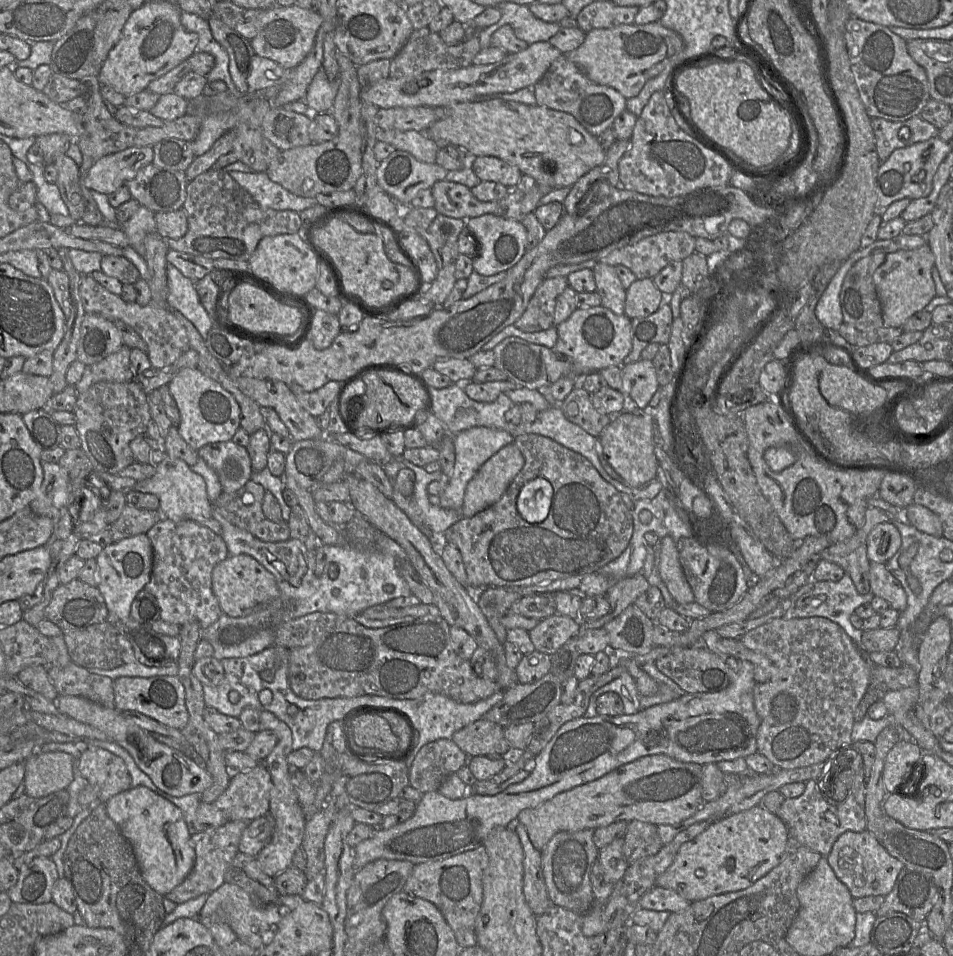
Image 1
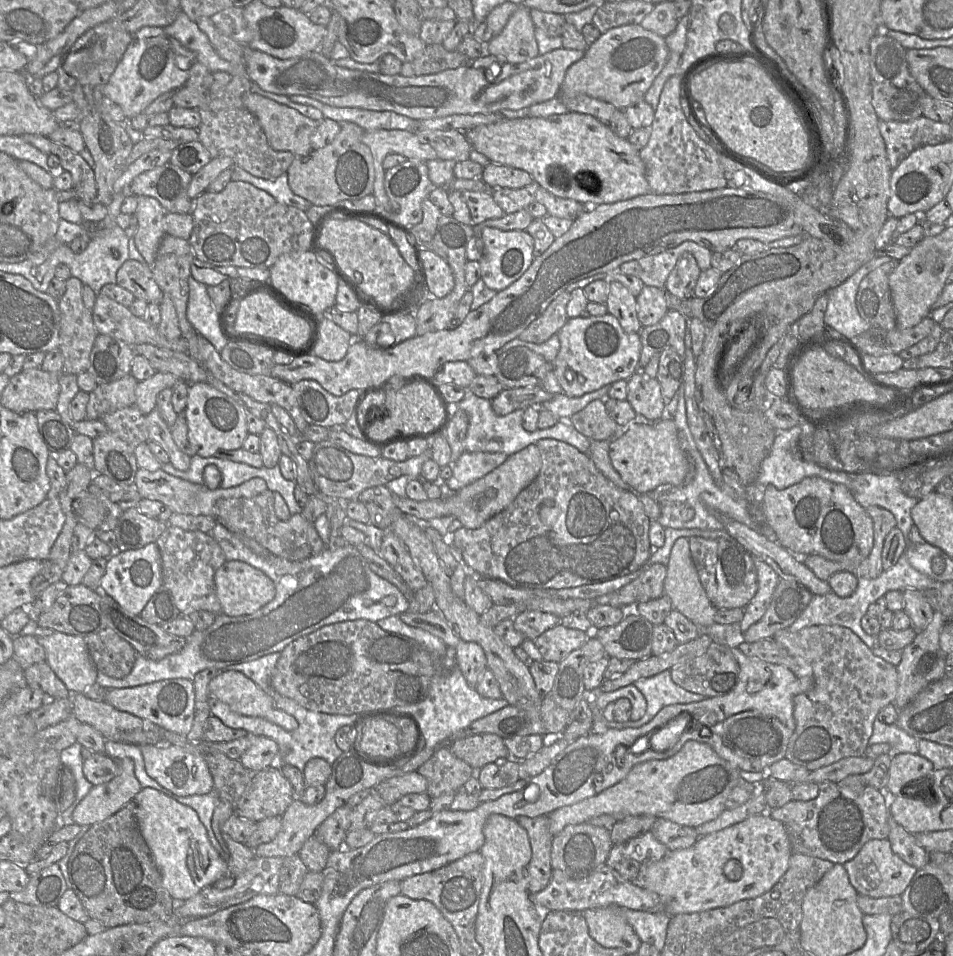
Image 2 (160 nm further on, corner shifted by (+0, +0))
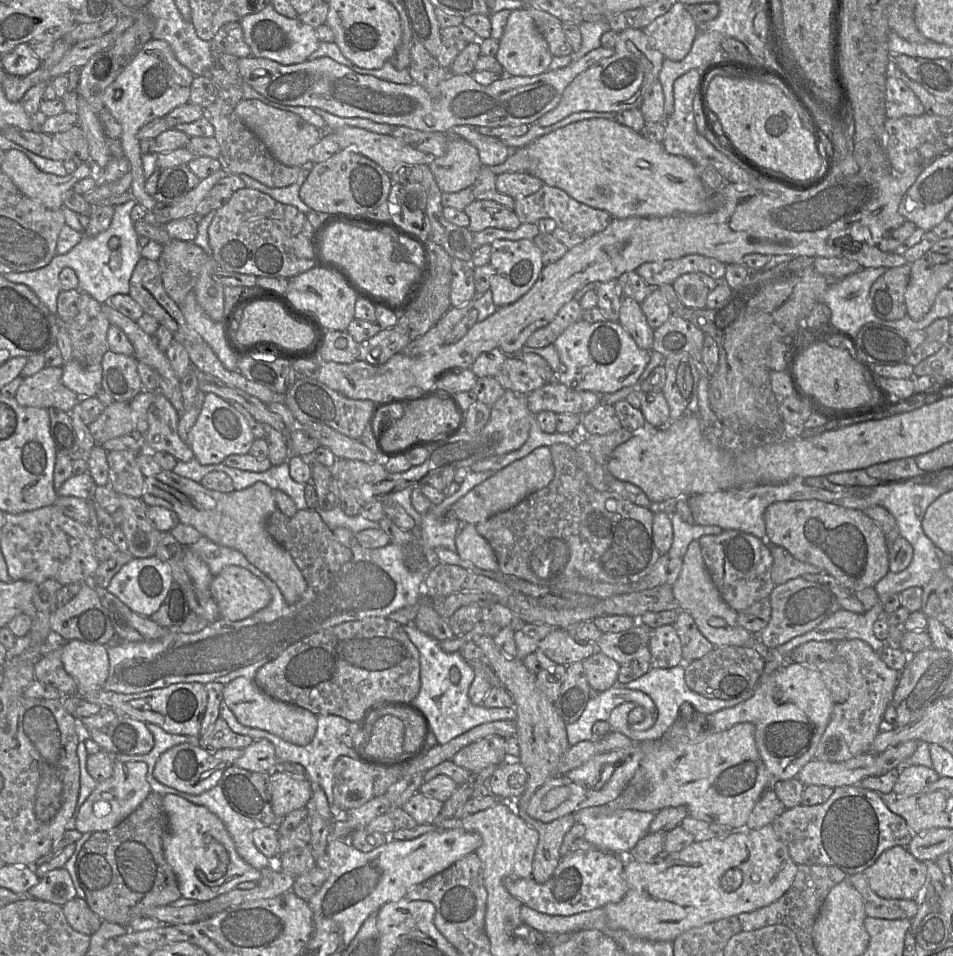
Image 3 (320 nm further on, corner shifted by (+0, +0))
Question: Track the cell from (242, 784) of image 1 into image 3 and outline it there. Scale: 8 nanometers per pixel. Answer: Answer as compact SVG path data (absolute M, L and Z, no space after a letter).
M275 769L270 772L270 784L272 810L279 819L305 808L312 797L311 783L307 778Z

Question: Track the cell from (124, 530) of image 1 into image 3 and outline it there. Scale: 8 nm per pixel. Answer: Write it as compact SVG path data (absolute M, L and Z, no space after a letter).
M120 495L123 521L119 527L127 540L127 551L134 558L154 556L161 539L161 531L147 517L147 506L141 498Z

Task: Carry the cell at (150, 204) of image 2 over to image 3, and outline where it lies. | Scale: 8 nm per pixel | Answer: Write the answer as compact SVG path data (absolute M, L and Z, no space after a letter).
M152 38L104 92L104 107L111 112L122 127L120 142L132 172L130 191L136 202L147 211L151 211L158 202L145 189L146 178L137 134L145 124L165 117L176 107L188 103L193 78L194 75L177 61L167 42Z

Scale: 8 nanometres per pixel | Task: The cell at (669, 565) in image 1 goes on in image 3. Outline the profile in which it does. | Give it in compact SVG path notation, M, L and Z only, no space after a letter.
M697 540L688 545L687 552L682 559L681 572L672 585L672 591L679 603L680 610L692 615L701 634L714 647L752 647L758 640L758 636L752 635L738 624L738 612L723 600L705 566Z

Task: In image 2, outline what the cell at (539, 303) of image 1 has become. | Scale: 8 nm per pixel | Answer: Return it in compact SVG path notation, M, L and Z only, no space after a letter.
M569 292L559 295L537 319L520 333L518 338L522 341L540 344L557 334L569 319L566 307L570 299Z

